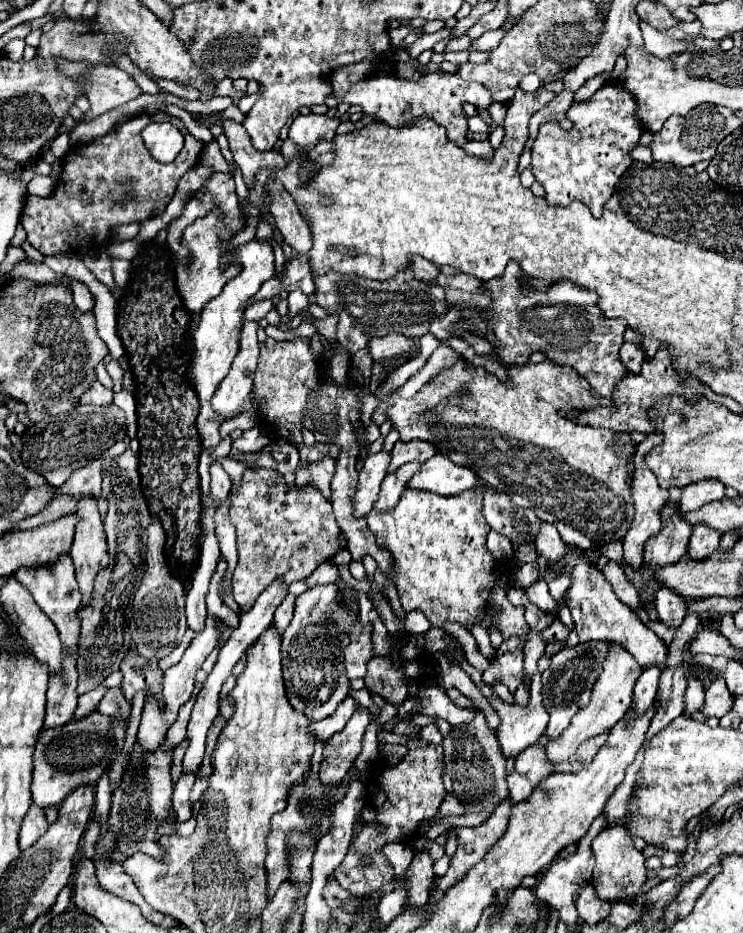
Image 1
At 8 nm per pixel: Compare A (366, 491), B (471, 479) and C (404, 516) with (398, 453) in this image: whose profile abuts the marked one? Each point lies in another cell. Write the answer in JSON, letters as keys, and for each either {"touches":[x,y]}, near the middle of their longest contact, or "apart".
{"A":{"touches":[389,463]},"B":{"touches":[430,458]},"C":"apart"}

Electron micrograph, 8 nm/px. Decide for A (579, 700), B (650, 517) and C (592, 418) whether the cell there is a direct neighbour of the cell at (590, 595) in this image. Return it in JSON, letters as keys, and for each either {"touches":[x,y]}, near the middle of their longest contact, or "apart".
{"A":{"touches":[596,639]},"B":"apart","C":"apart"}

